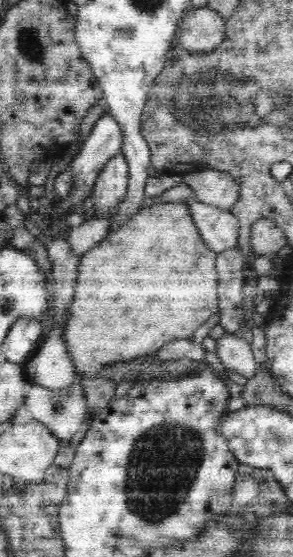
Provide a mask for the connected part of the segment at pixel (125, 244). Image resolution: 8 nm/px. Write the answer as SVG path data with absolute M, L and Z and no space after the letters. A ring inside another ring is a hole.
M185 202L141 207L117 232L108 232L105 240L80 257L75 294L63 324L63 341L78 375L86 371L97 373L109 364L157 353L173 340L191 338L201 324L218 312L216 258L217 253L207 247L195 227Z

